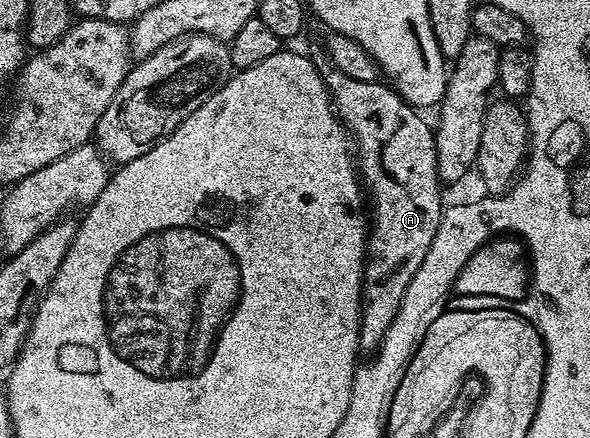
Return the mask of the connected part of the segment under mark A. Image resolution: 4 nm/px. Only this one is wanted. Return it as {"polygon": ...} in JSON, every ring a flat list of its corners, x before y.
{"polygon":[[326,51,314,53,315,69,321,74,323,84,331,96,331,106,335,115,343,121,350,139,353,141,353,155,357,161,357,171,361,183,369,197,369,231,367,233,367,259,363,262,363,313,359,323,359,347,364,353,374,353,381,346,383,335,393,326,397,310,401,310,401,298,413,282,413,274,425,262,429,245,437,235,443,217,445,201,439,193,441,181,437,170,437,146,430,123,422,120,420,113,406,104,386,82,357,82,349,74,341,74,327,57]]}

